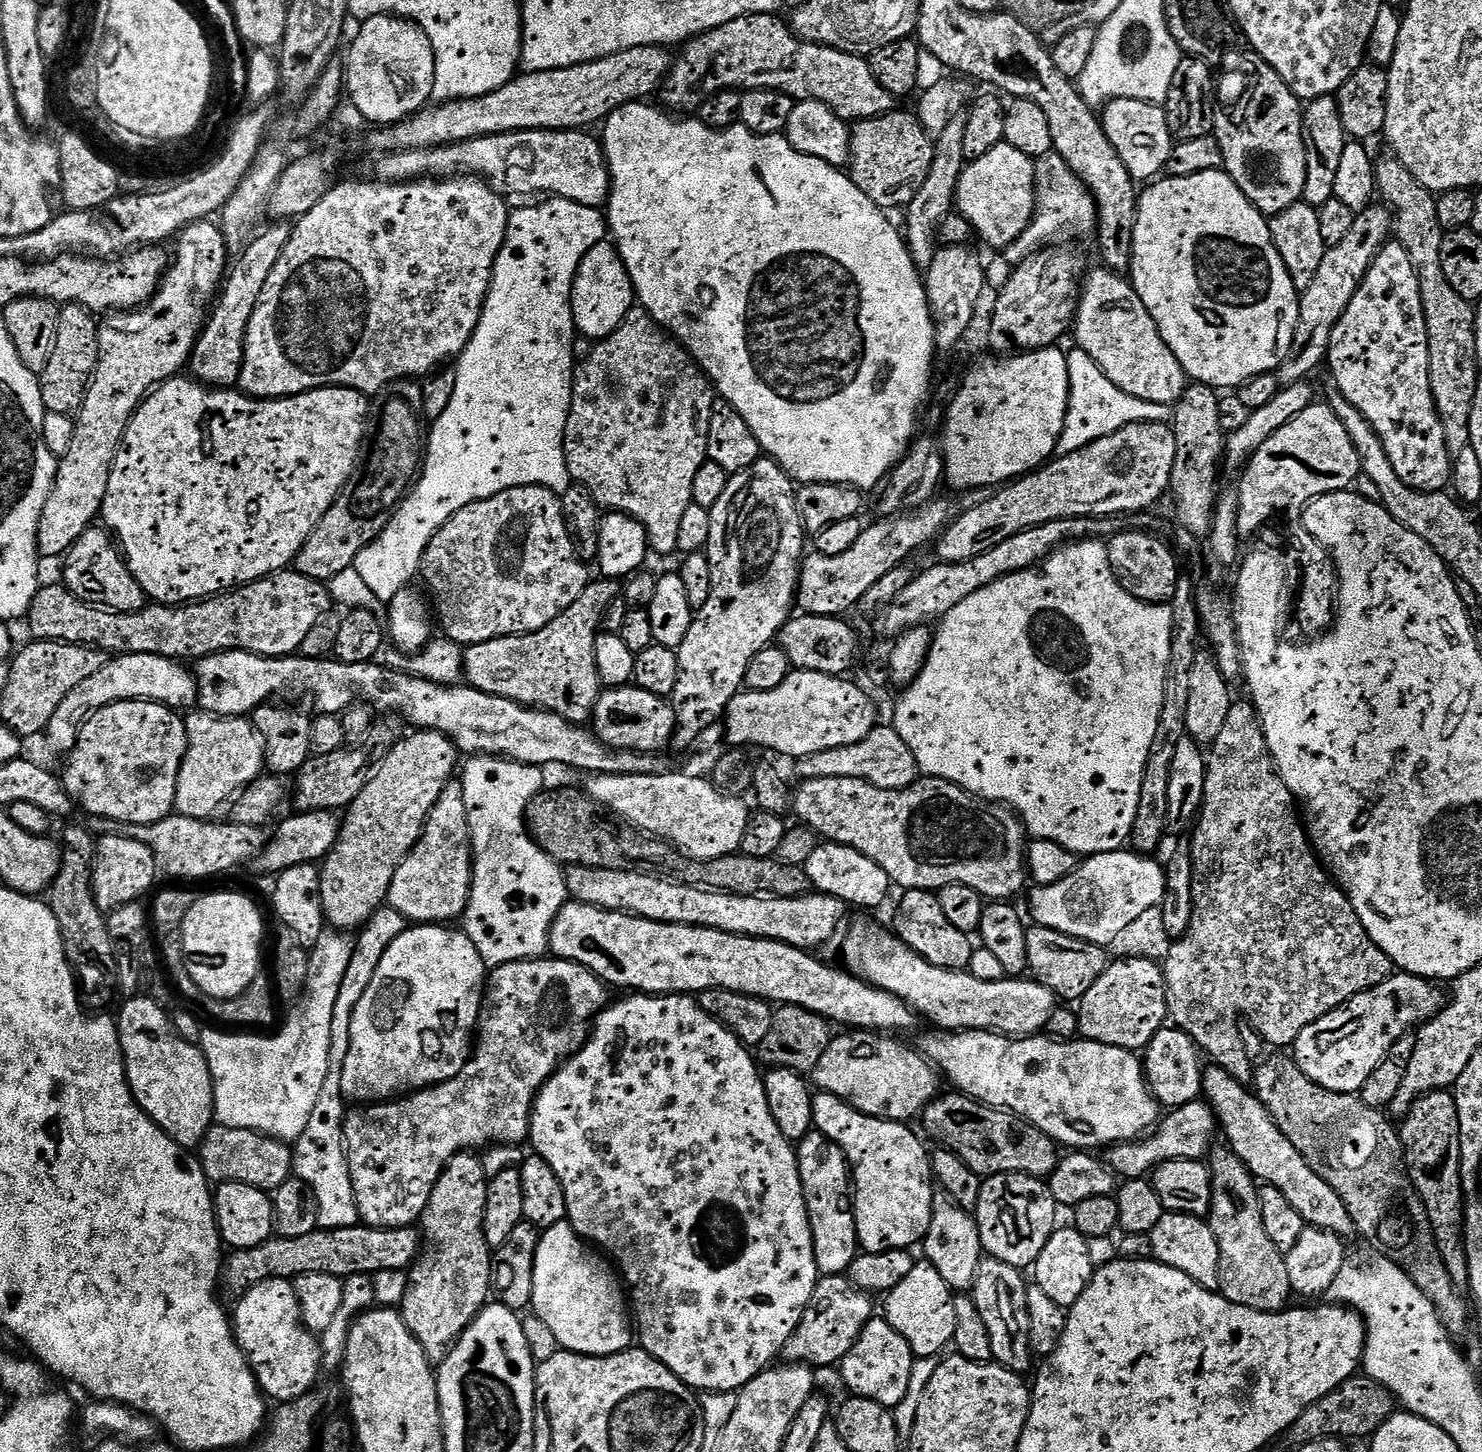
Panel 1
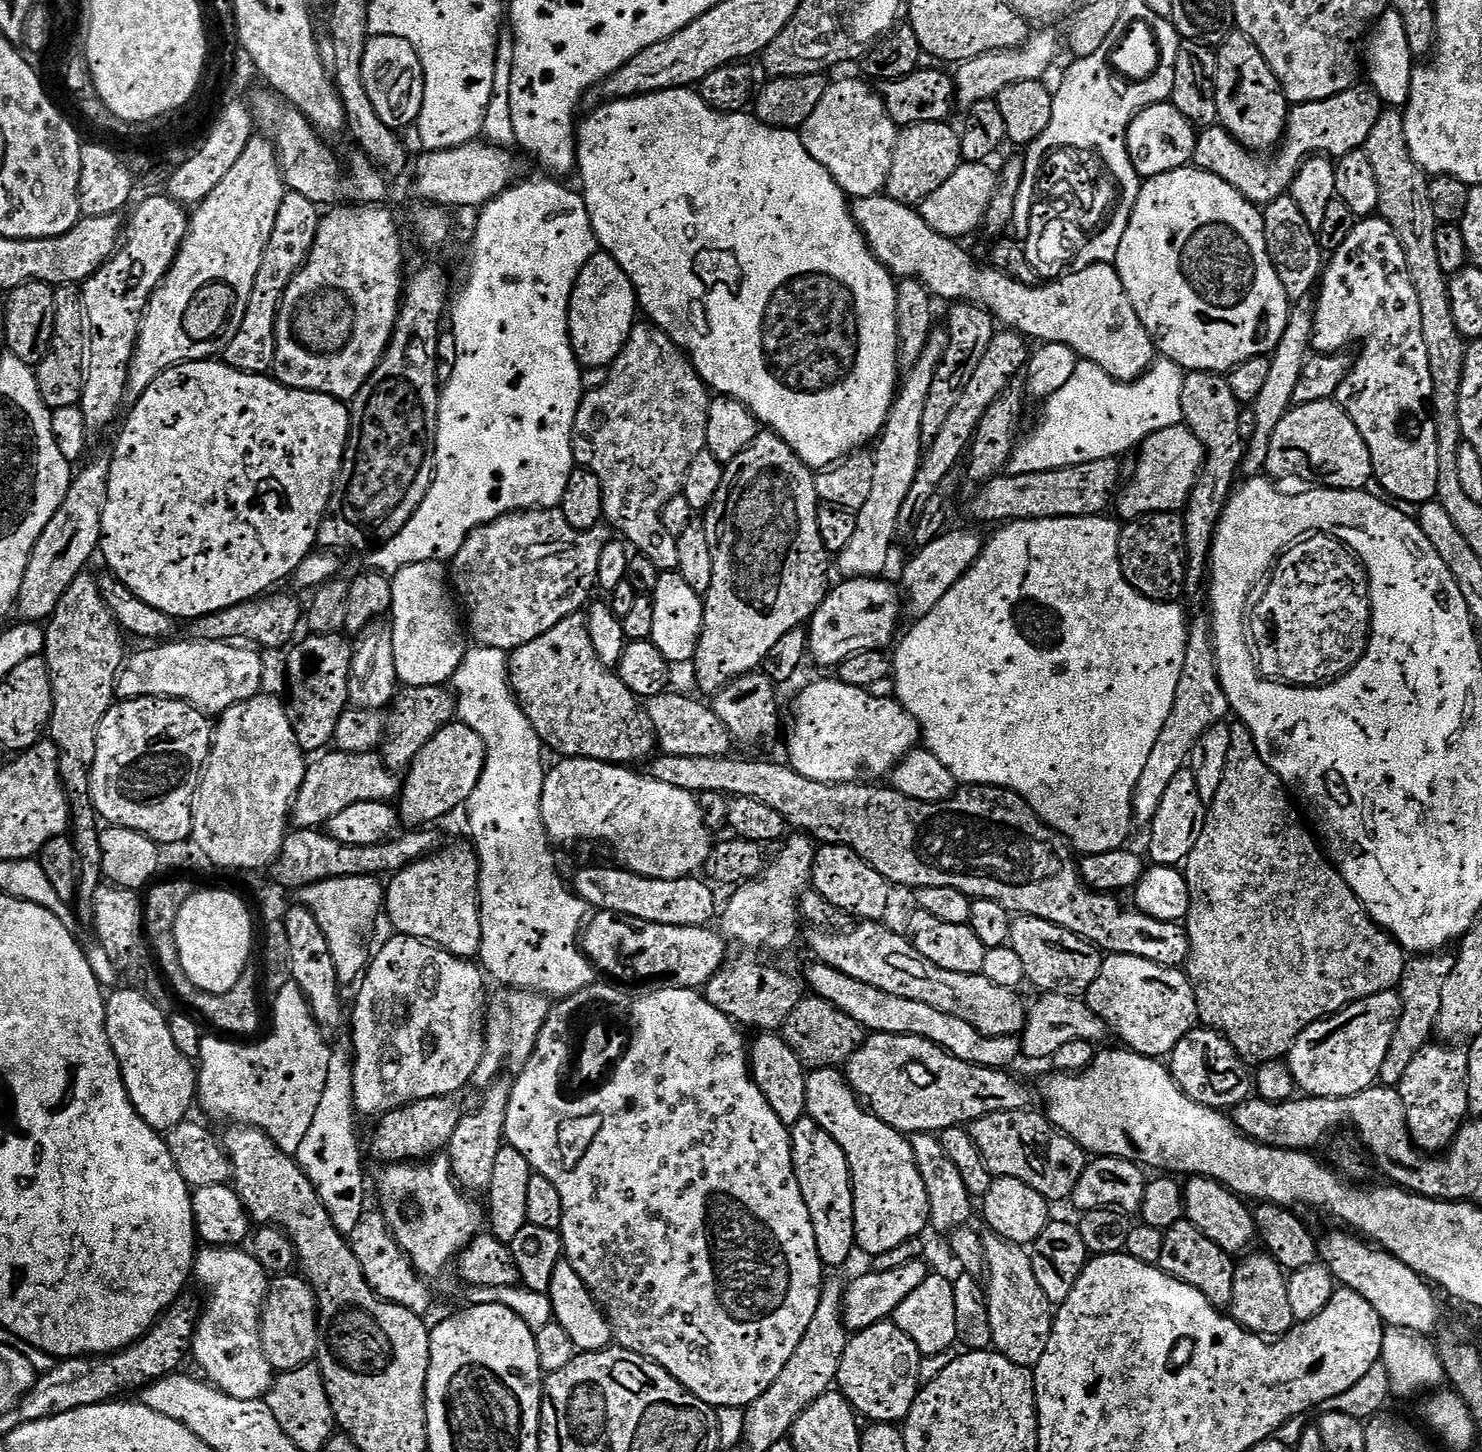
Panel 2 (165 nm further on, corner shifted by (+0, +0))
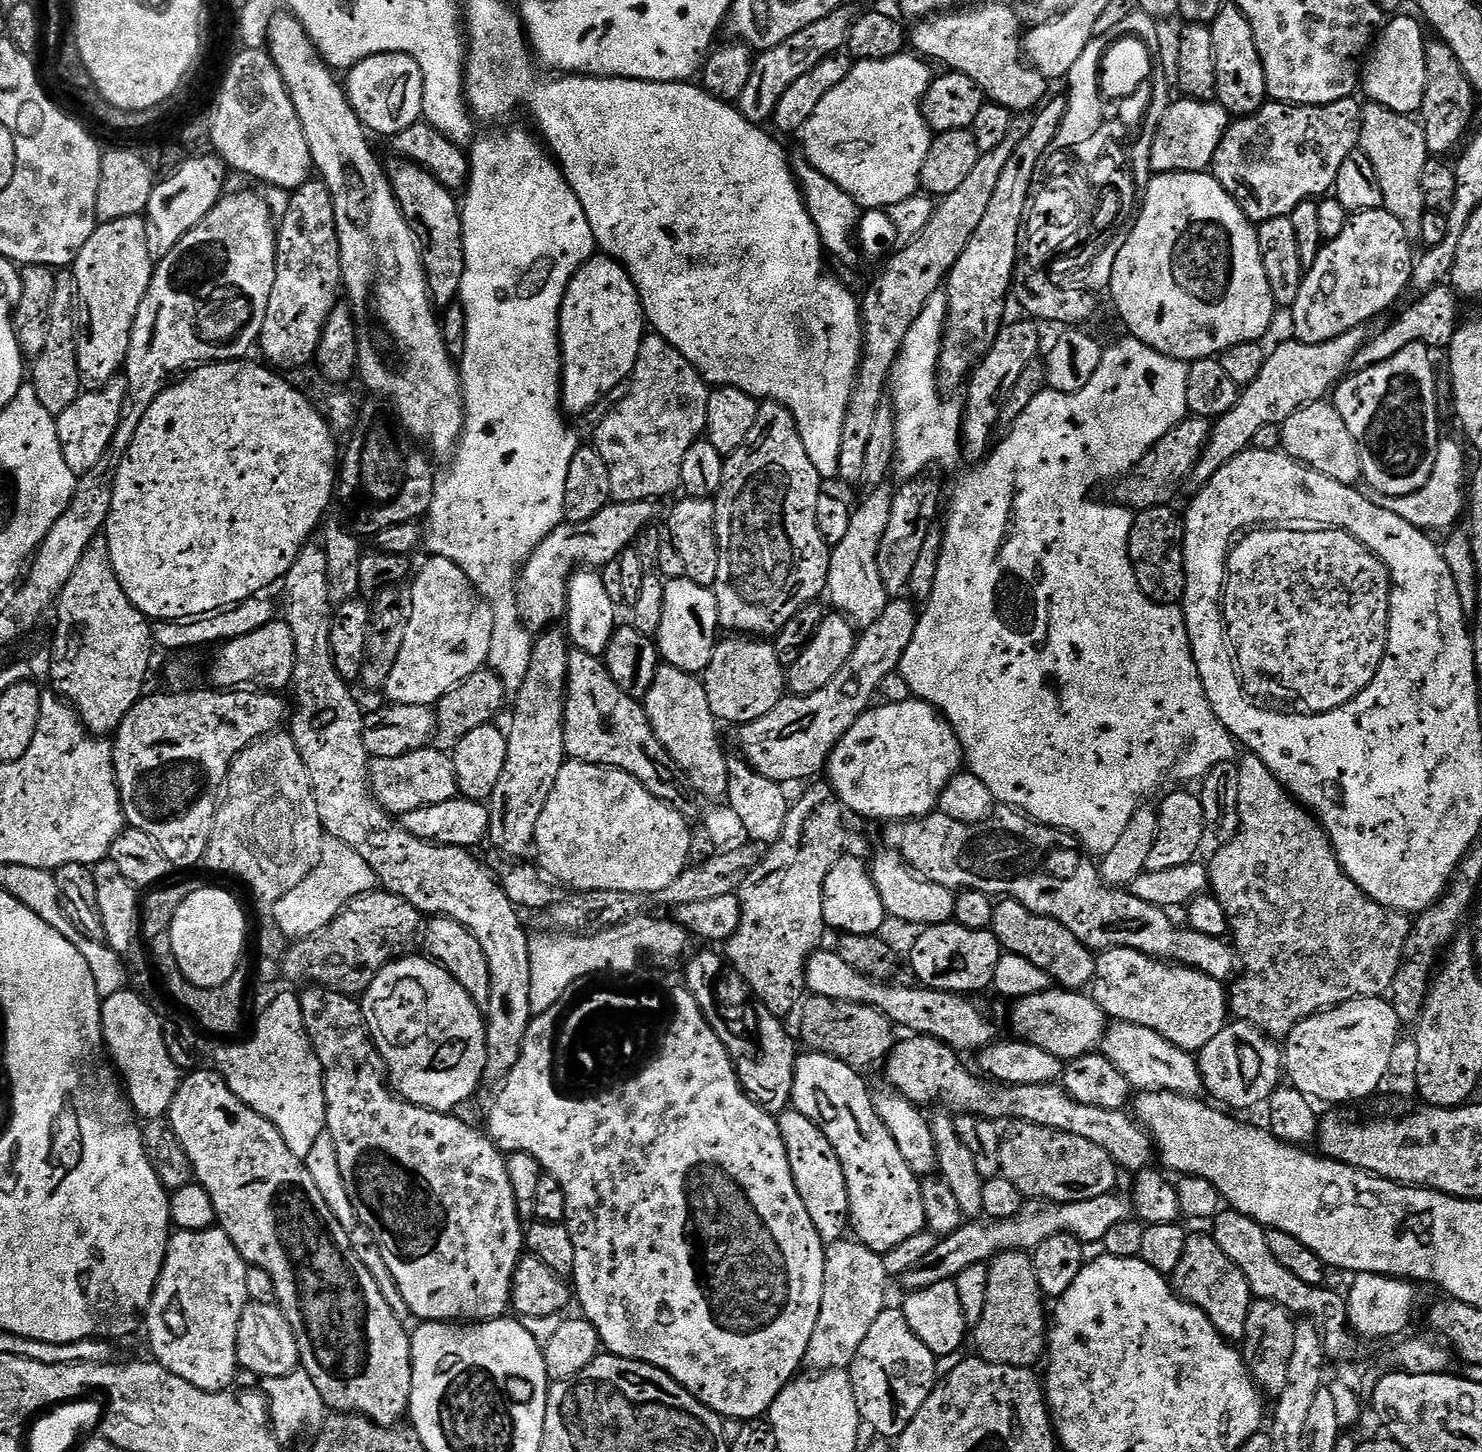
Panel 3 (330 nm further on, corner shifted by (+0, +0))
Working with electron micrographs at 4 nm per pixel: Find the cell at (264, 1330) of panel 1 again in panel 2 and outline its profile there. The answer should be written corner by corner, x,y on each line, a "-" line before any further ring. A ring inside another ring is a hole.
204,1246
196,1253
194,1276
195,1279
200,1279
201,1286
208,1291
208,1301
206,1299
203,1301
200,1321
196,1323
196,1333
192,1339
192,1351
190,1353
191,1359
193,1361
196,1359
197,1366
205,1372
203,1375
206,1377
207,1383
219,1388
221,1392
224,1392
230,1398
234,1398
235,1400
264,1400
268,1391
272,1388
274,1381
274,1369
272,1363
266,1358
266,1354
264,1353
262,1334
260,1333
260,1315
264,1312
264,1297
268,1295
269,1273
264,1271
264,1267
255,1260
251,1251
245,1250
243,1247
213,1248
211,1246

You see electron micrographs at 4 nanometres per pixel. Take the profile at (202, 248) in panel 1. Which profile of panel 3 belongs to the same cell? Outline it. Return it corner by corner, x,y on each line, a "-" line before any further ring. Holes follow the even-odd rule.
143,215
131,216
118,218
114,222
105,224
97,223
94,234
90,234
90,242
82,246
76,258
74,265
76,298
82,309
82,331
76,338
76,353
80,387
84,392
97,392
99,388
105,388
121,375
130,350
130,334
134,326
134,318
138,314
138,306
142,306
142,298
146,298
146,290
152,281
154,256
152,260
151,247
153,248
153,245
150,243
147,219

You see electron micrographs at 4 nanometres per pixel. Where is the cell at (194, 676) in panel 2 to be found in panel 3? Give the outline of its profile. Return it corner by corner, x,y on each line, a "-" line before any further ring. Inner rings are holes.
287,619
271,620
262,626
262,630
254,630
254,634
229,640
219,652
220,657
212,664
212,680
217,689
240,690
245,686
255,686
260,690
284,690
291,685
296,651
294,634
290,632

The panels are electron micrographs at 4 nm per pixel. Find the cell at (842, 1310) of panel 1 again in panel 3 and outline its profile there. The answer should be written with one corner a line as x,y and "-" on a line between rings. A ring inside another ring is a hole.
1117,1194
1086,1198
1082,1202
1054,1202
1053,1200
1025,1199
1024,1205
1010,1218
1001,1220
981,1219
979,1222
965,1222
949,1236
937,1239
934,1250
926,1258
914,1262
902,1277
905,1289
915,1290
934,1286
938,1282
955,1280
962,1270
975,1264
987,1264
999,1252
1026,1252
1031,1254
1046,1238
1054,1234
1070,1234
1085,1246
1099,1245
1106,1233
1117,1222
1129,1219
1130,1204

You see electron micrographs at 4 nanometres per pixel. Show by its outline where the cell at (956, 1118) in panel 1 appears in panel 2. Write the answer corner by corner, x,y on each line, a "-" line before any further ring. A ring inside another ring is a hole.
1043,1111
999,1112
973,1120
970,1131
993,1177
1018,1178
1049,1202
1067,1201
1089,1164
1089,1157
1074,1138
1049,1122

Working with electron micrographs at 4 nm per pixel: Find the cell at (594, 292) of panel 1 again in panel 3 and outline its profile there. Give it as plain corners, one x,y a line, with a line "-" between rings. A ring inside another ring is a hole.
593,254
569,282
560,307
562,407
565,413
588,412
620,383
621,387
632,375
645,335
644,307
630,274
611,256

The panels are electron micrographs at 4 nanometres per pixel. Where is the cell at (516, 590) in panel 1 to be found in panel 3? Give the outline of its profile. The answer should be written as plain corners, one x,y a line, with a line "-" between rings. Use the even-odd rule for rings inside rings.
656,500
625,504
613,502
598,510
598,514
586,522
560,523
532,551
518,577
518,603
525,625
532,630
544,630
555,625
552,624
555,620
563,621
568,610
568,583
575,572
584,565
592,570
600,570
605,564
619,561
620,555
629,551
644,529
655,521
652,519
656,516
656,506

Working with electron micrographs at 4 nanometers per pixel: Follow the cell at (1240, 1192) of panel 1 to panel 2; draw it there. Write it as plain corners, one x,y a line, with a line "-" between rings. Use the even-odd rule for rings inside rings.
1263,1250
1249,1251
1244,1258
1234,1270
1234,1298
1230,1305
1232,1319
1257,1336
1279,1338
1286,1335
1297,1323
1294,1310
1290,1310
1288,1276
1280,1263

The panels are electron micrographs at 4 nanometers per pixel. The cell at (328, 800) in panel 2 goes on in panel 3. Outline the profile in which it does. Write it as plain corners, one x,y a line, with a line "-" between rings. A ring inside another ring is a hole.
434,746
407,752
398,758
373,759
368,765
368,782
372,789
374,799
388,813
397,818
403,818
410,810
422,810
422,806
438,806
438,802
455,800
458,796
456,765
452,763
452,758
449,753
440,752

